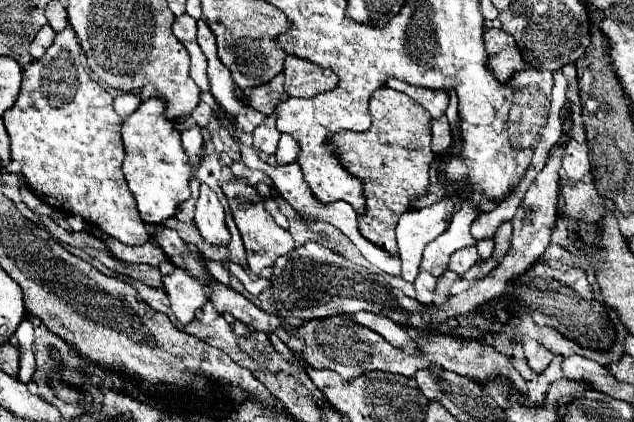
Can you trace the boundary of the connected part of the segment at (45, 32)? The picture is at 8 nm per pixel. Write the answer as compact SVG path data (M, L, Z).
M48 24L40 28L40 32L36 34L34 42L30 44L30 54L32 54L34 60L38 60L40 56L44 56L44 52L48 50L48 46L54 42L54 36L56 36L56 32Z

